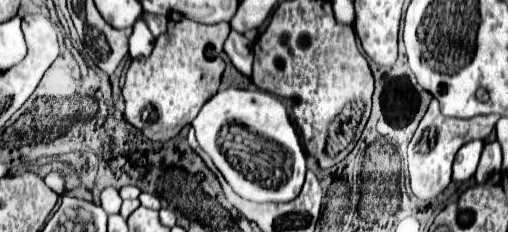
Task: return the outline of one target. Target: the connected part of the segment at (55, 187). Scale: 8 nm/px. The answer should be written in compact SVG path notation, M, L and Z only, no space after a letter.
M53 169L47 173L45 177L45 183L47 187L57 193L57 195L63 195L65 193L65 169Z

